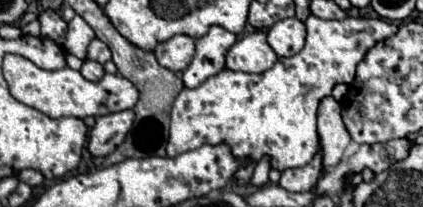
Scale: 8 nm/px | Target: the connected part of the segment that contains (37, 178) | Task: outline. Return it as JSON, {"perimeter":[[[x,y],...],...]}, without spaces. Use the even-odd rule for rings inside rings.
{"perimeter":[[[21,170],[17,178],[29,186],[39,186],[43,182],[43,174],[39,170]]]}

